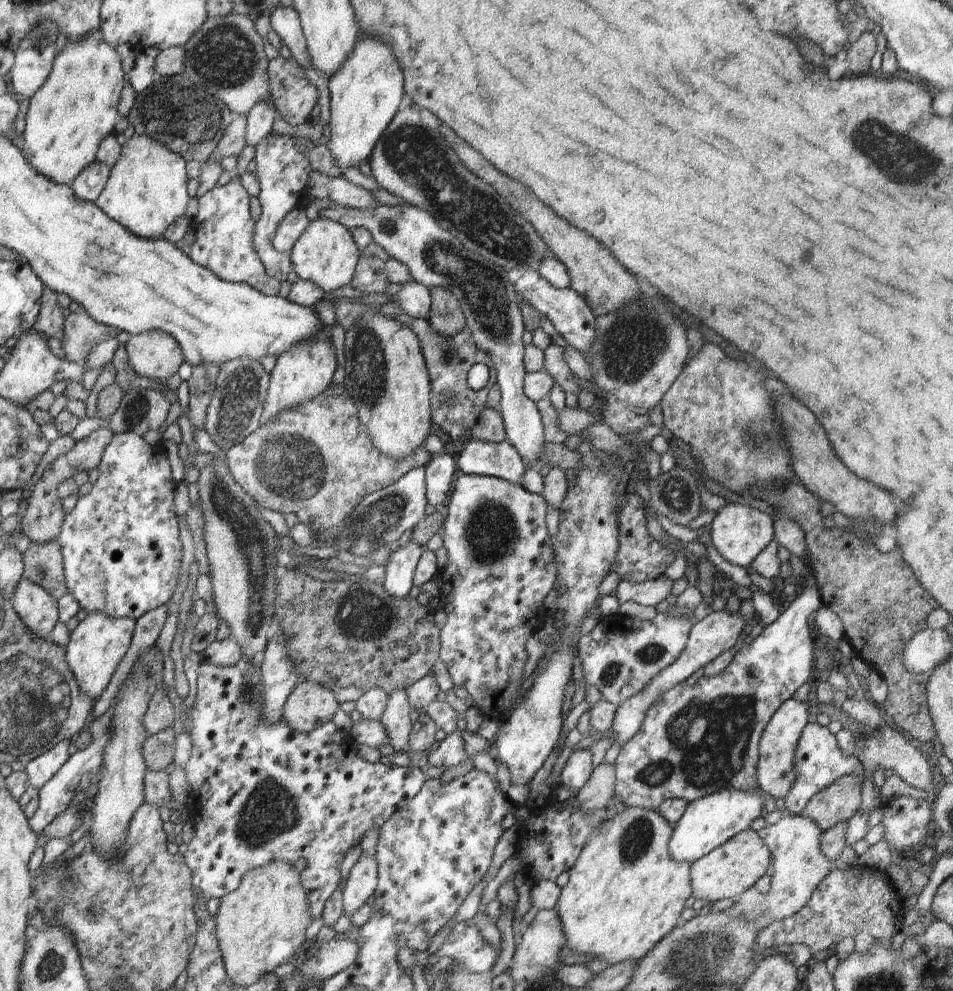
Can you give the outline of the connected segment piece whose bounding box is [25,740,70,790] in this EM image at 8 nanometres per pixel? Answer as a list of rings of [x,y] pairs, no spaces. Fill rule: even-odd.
[[[63,740],[25,764],[25,771],[34,788],[40,790],[64,766],[69,757],[69,744],[70,740]]]

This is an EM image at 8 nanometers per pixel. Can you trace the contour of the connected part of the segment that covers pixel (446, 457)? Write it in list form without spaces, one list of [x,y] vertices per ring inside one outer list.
[[[449,453],[431,454],[431,459],[428,464],[425,464],[425,487],[427,502],[441,510],[441,504],[446,500],[446,496],[450,494],[450,486],[454,480],[454,472],[456,472],[456,461]]]

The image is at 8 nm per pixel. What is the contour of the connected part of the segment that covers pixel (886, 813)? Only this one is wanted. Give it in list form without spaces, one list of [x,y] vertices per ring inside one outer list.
[[[895,797],[882,808],[883,839],[898,859],[927,836],[930,807],[926,799]]]

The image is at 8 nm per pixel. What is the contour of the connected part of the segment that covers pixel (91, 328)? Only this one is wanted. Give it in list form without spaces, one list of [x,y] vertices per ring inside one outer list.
[[[85,311],[71,312],[65,316],[64,334],[61,338],[61,345],[68,361],[83,364],[87,352],[92,350],[94,345],[104,341],[116,339],[120,333],[118,329],[96,322]]]

